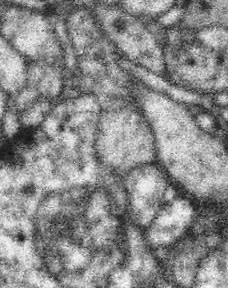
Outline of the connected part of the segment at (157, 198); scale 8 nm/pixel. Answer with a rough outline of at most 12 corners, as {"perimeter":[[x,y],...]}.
{"perimeter":[[160,163],[124,177],[134,225],[148,229],[174,183]]}

